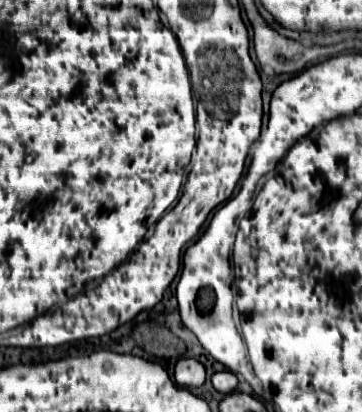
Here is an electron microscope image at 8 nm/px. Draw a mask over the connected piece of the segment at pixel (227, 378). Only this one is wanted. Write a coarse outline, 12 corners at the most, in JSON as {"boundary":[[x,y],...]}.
{"boundary":[[221,371],[211,377],[219,393],[237,389],[237,377],[231,371]]}

